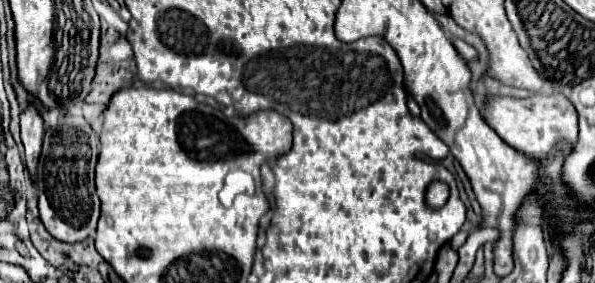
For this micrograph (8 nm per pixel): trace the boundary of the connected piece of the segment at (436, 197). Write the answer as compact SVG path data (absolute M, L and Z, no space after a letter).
M432 182L432 186L428 186L426 190L426 202L432 208L440 208L448 198L448 186L442 182Z

